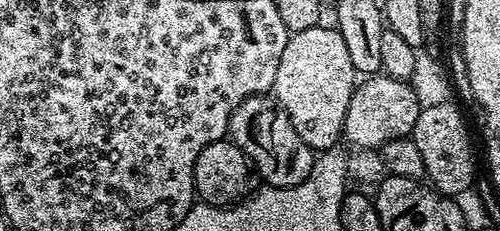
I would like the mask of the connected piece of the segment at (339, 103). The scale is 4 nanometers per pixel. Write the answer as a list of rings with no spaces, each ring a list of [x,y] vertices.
[[[320,25],[291,35],[277,65],[273,98],[293,121],[297,137],[316,153],[330,151],[343,139],[345,113],[357,86],[357,72],[345,46],[345,37],[331,25]]]

